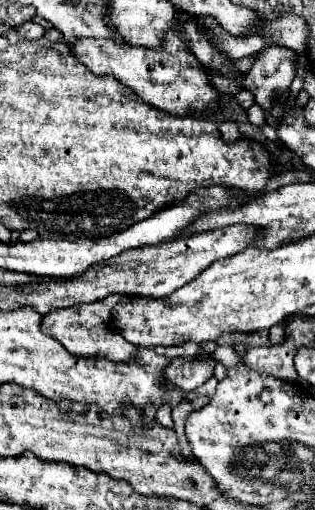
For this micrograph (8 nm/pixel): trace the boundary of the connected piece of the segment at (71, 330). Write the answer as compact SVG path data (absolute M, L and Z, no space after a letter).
M111 294L111 296L97 300L97 302L91 302L91 304L55 308L53 312L45 314L43 324L75 356L87 356L87 358L103 356L103 358L109 358L111 362L133 362L139 358L139 346L129 344L121 332L111 328L111 320L113 320L111 310L119 304L121 298L125 298L125 296L123 294Z

